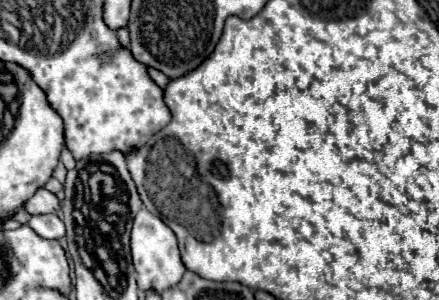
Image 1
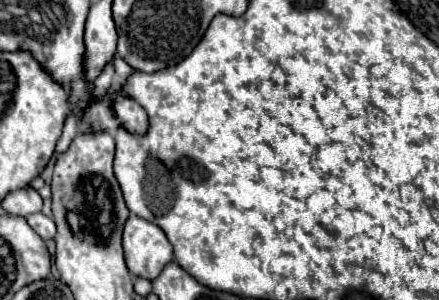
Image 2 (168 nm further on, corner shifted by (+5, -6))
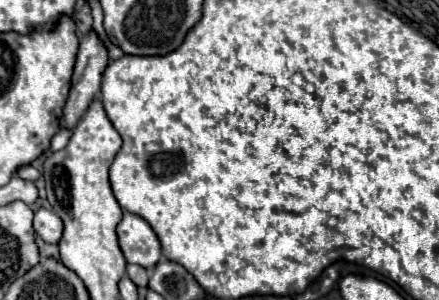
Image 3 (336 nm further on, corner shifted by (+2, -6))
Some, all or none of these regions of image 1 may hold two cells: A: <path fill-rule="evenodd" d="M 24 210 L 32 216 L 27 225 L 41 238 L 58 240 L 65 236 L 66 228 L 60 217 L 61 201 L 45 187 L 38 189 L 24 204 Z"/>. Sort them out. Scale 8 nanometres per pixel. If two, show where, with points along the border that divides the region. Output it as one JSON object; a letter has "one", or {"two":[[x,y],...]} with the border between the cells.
{"A":{"two":[[59,214],[56,212],[44,213],[32,217]]}}

